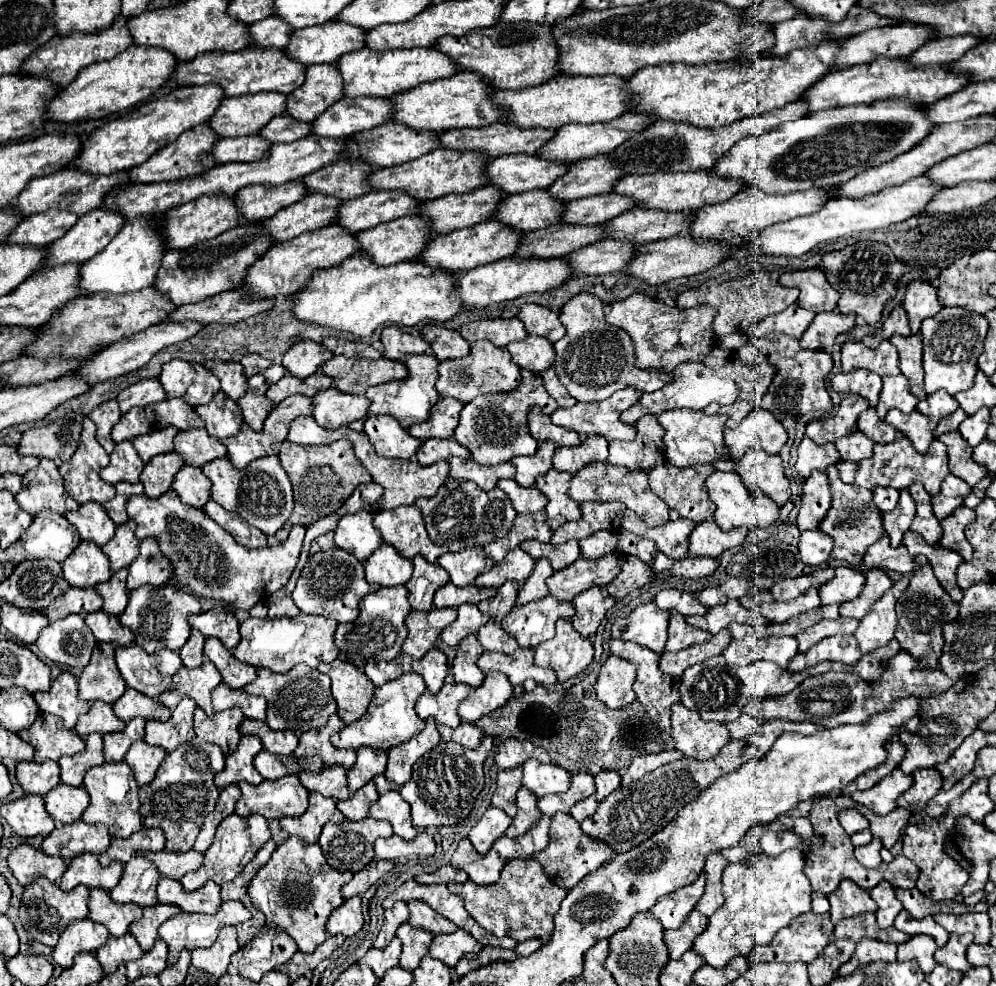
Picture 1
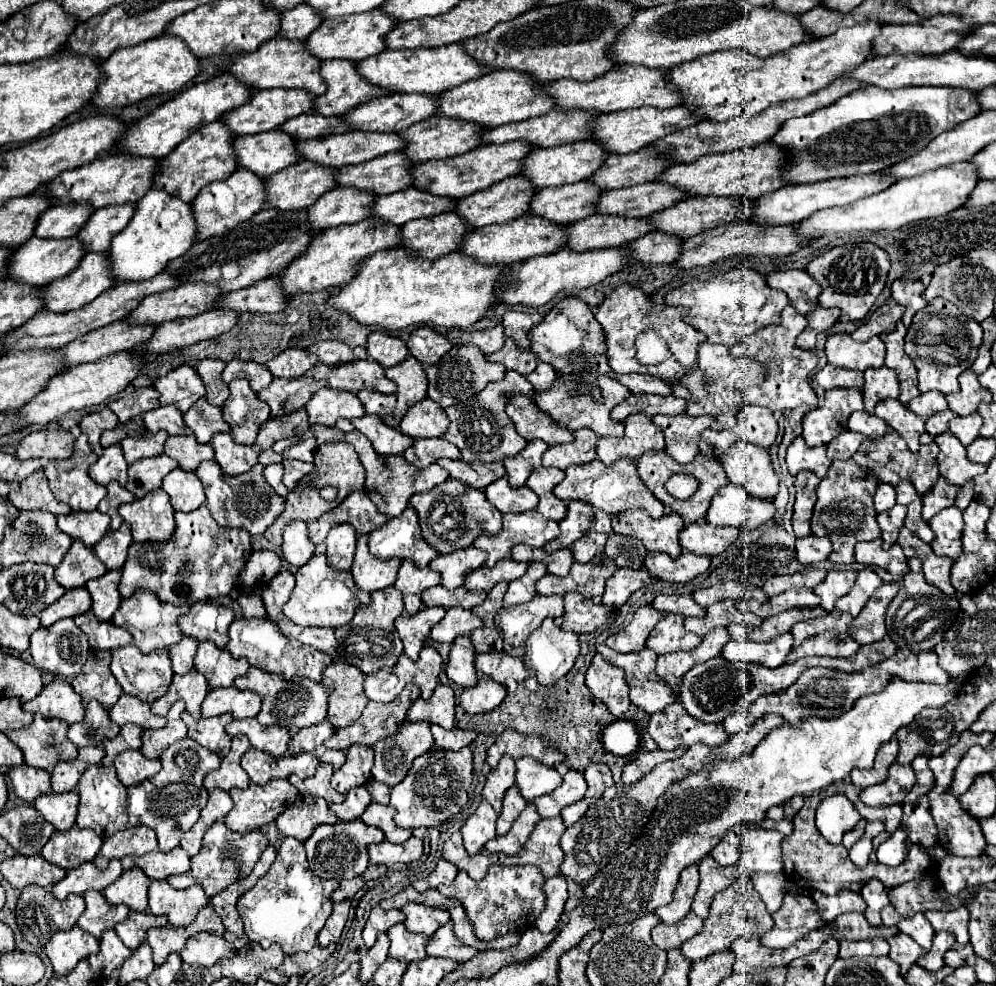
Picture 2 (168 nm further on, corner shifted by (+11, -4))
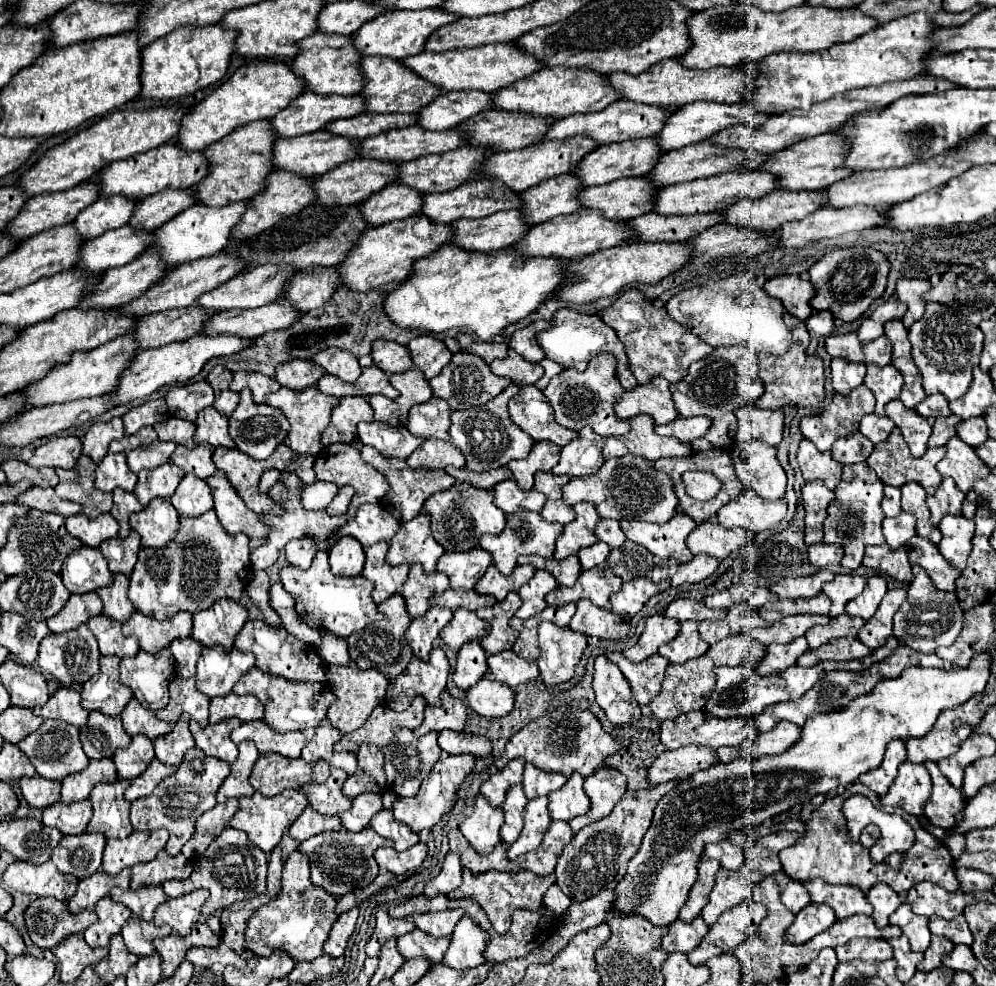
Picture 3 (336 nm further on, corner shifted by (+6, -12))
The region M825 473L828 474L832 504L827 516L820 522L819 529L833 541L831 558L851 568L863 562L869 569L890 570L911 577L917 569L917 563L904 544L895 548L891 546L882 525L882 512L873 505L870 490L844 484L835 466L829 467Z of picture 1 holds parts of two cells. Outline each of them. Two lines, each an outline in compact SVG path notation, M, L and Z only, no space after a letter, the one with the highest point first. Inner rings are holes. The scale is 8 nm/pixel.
M835 466L829 467L825 473L828 474L832 504L827 516L820 522L819 529L820 532L828 535L833 541L831 558L853 568L863 562L868 547L884 537L885 531L881 520L882 512L873 505L871 501L872 493L869 489L844 484Z
M884 534L884 537L868 547L866 554L864 554L863 563L869 569L890 570L909 577L917 569L917 563L913 556L910 556L908 548L905 548L904 544L892 547L888 534Z

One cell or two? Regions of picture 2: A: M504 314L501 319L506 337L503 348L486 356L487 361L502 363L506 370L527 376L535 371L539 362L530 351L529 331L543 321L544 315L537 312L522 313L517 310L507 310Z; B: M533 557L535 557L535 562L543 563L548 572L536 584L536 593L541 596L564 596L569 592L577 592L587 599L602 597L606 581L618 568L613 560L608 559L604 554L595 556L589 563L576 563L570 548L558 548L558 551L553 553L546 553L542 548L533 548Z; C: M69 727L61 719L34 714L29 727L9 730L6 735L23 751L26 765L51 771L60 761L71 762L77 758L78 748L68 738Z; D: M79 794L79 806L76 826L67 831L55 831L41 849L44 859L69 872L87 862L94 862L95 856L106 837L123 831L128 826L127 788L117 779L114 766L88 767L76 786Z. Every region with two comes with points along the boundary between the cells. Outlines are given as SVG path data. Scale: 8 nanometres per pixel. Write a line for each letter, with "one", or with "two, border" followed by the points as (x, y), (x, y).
A: two, border (506, 338), (508, 337), (519, 348), (529, 349)
B: two, border (574, 562), (563, 576), (548, 573)
C: one
D: two, border (75, 826), (92, 828), (104, 839)

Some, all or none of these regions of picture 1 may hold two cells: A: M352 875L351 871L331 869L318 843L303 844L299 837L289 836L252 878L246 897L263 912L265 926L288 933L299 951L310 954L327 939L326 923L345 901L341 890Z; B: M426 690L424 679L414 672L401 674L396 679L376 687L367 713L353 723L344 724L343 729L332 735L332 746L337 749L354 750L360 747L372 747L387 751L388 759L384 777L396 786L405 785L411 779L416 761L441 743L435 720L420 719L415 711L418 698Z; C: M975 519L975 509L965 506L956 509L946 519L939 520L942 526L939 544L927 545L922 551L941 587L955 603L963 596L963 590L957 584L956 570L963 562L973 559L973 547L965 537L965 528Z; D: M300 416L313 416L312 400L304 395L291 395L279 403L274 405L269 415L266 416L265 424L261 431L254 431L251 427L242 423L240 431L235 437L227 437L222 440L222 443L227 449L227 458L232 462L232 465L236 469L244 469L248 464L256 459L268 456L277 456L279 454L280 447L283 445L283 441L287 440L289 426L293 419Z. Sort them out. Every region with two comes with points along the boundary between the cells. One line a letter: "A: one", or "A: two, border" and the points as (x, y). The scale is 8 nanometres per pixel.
A: one
B: two, border (425, 720), (421, 731), (402, 743), (396, 744), (387, 752)
C: two, border (938, 544), (955, 550), (962, 557), (963, 561)
D: one

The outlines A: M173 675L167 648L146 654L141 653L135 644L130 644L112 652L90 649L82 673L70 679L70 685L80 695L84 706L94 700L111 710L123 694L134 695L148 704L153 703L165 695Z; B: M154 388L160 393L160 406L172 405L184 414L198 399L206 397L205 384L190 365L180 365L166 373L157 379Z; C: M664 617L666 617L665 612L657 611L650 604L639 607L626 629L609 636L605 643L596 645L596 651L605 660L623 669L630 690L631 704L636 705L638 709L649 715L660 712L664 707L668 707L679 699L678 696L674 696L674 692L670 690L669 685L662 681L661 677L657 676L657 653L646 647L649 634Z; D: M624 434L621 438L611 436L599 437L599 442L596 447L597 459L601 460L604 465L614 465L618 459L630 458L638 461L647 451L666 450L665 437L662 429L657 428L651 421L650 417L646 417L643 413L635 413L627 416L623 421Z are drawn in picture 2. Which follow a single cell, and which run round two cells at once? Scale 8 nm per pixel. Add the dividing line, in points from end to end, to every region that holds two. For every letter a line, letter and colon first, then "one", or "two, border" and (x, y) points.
A: two, border (112, 652), (109, 667), (124, 693)
B: one
C: two, border (603, 643), (606, 643), (616, 652), (622, 653), (638, 650), (645, 645)
D: one

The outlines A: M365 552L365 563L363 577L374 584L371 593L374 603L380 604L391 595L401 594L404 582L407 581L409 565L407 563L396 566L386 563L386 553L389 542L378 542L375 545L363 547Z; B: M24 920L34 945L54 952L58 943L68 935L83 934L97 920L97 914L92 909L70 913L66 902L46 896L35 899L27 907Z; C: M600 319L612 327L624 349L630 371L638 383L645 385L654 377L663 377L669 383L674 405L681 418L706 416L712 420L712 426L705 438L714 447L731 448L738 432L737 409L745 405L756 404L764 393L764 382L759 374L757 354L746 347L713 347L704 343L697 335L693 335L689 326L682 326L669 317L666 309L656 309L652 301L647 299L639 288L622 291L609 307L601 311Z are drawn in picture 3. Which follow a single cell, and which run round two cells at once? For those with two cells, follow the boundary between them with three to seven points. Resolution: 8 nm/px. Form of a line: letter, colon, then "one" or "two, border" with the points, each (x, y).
A: one
B: one
C: two, border (715, 347), (704, 358), (696, 360), (687, 369), (681, 380), (675, 384), (669, 384)

